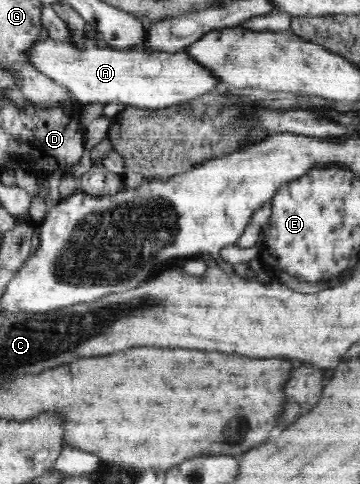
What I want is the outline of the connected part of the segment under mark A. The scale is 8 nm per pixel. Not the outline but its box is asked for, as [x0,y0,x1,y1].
[26,37,222,110]

